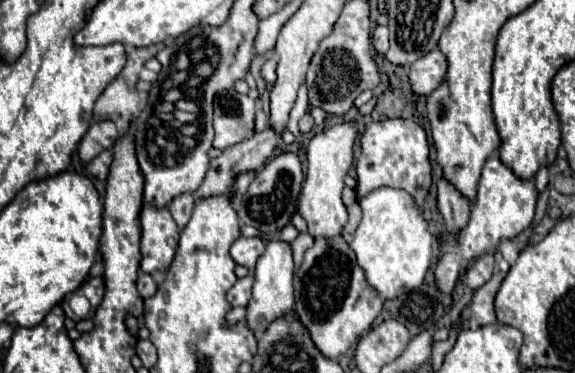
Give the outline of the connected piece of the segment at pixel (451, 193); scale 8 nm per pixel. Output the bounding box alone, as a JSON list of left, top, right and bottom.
[438,179,470,235]

